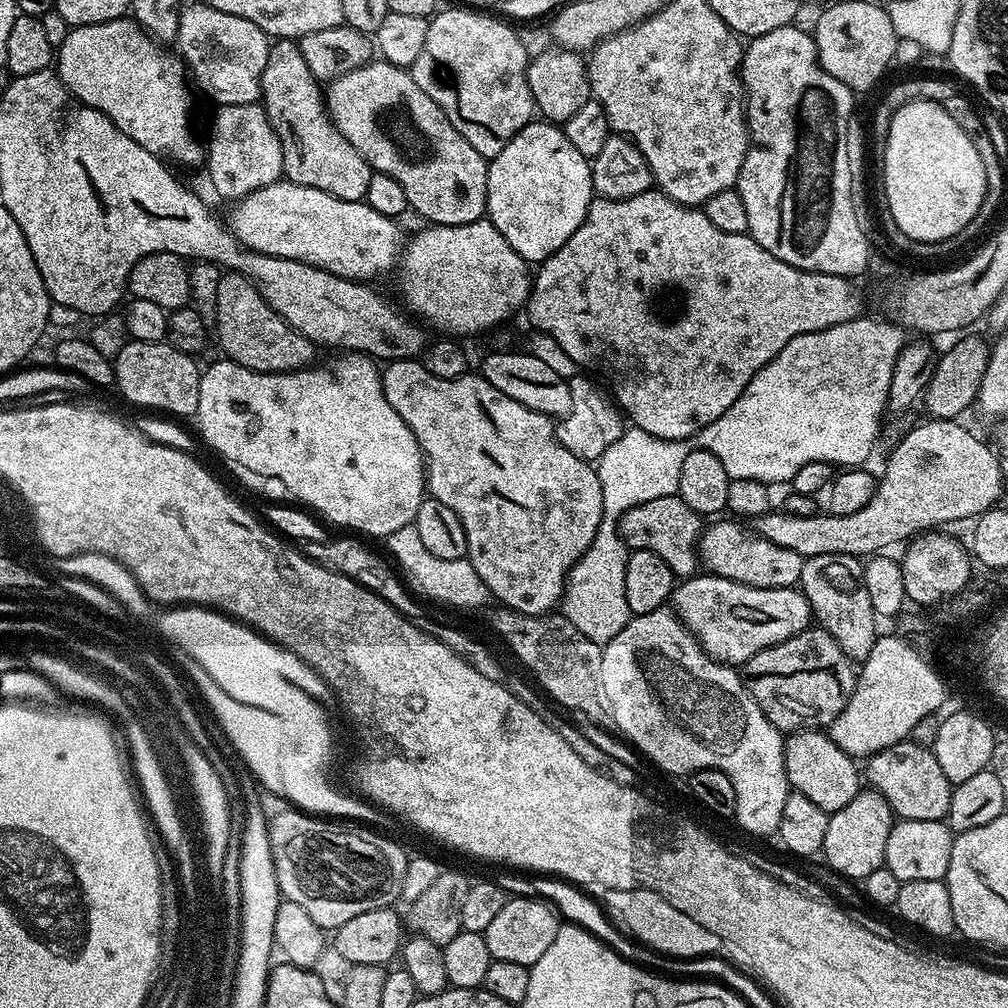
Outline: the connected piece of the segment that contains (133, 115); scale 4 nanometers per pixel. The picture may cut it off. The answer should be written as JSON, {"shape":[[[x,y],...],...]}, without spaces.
{"shape":[[[131,18],[77,24],[69,27],[66,42],[55,53],[54,71],[75,99],[110,118],[142,150],[150,150],[150,154],[172,166],[201,167],[206,148],[201,137],[199,140],[192,133],[186,65],[175,51],[163,52],[160,48]]]}

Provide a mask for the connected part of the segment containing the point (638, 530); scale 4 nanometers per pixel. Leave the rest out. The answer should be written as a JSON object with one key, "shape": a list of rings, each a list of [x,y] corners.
{"shape":[[[679,495],[663,496],[662,498],[654,498],[650,502],[642,502],[630,510],[626,510],[624,515],[621,516],[618,525],[618,535],[625,545],[629,544],[629,546],[627,545],[629,549],[658,554],[658,558],[662,558],[662,562],[666,562],[666,566],[670,566],[672,575],[676,578],[687,578],[697,575],[698,545],[701,531],[702,517],[694,510],[690,510],[690,506],[686,506],[686,502],[682,502]]]}

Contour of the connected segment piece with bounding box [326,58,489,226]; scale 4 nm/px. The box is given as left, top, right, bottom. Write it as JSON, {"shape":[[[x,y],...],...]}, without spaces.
{"shape":[[[373,58],[368,63],[358,66],[358,70],[350,70],[346,74],[337,77],[336,80],[331,81],[326,88],[326,103],[332,125],[346,138],[346,142],[350,142],[350,146],[354,146],[354,150],[358,150],[358,154],[362,154],[362,158],[372,167],[373,172],[390,174],[390,178],[396,179],[402,185],[402,190],[406,190],[409,209],[413,213],[416,211],[418,215],[425,216],[428,219],[425,221],[429,225],[469,224],[475,220],[485,219],[488,210],[489,161],[482,154],[478,154],[478,150],[474,150],[474,146],[470,146],[470,142],[466,142],[466,138],[462,138],[462,134],[458,134],[458,130],[454,130],[450,118],[446,118],[446,114],[442,114],[438,102],[434,102],[434,98],[430,98],[430,94],[426,94],[426,90],[422,90],[422,86],[418,86],[418,82],[414,82],[409,69],[399,68],[385,60]]]}

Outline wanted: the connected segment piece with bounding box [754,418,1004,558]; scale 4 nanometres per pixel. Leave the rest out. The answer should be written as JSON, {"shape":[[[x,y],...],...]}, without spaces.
{"shape":[[[928,418],[925,421],[925,424],[910,429],[897,442],[896,449],[889,454],[888,461],[884,464],[884,473],[879,473],[874,498],[870,498],[870,502],[866,502],[866,506],[862,506],[858,514],[796,516],[787,510],[773,510],[755,517],[754,531],[777,546],[794,550],[796,554],[805,558],[818,554],[850,554],[868,558],[873,554],[883,553],[899,540],[907,542],[917,534],[931,532],[941,526],[948,526],[944,524],[952,524],[955,520],[964,520],[967,516],[975,518],[987,512],[999,501],[996,499],[1004,488],[1004,476],[1000,473],[1001,461],[997,453],[991,447],[988,449],[970,429],[963,428],[959,419]]]}

